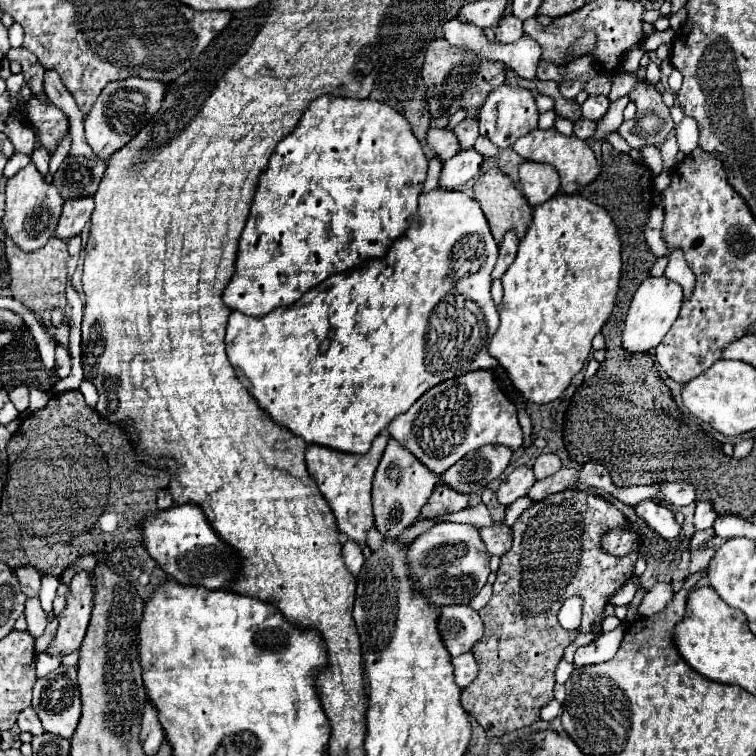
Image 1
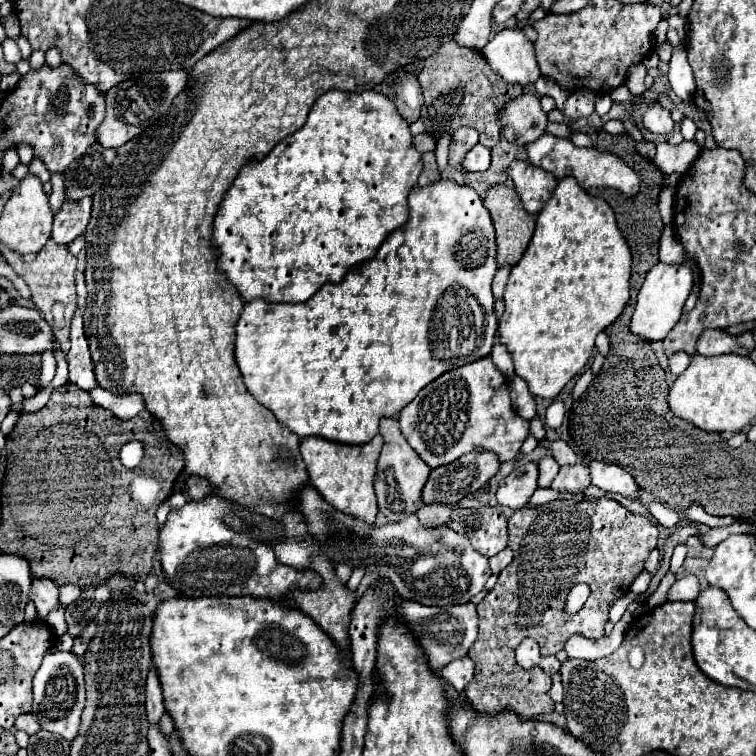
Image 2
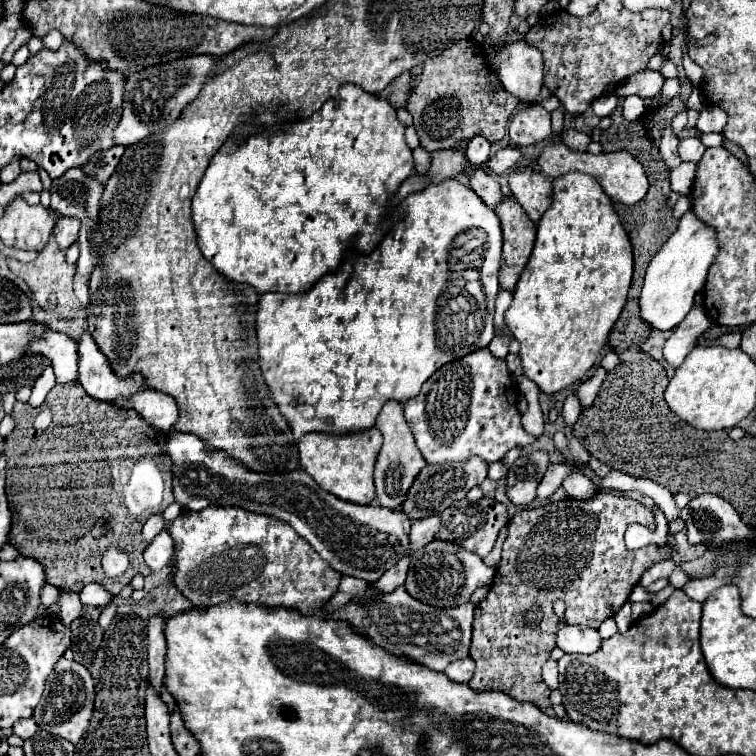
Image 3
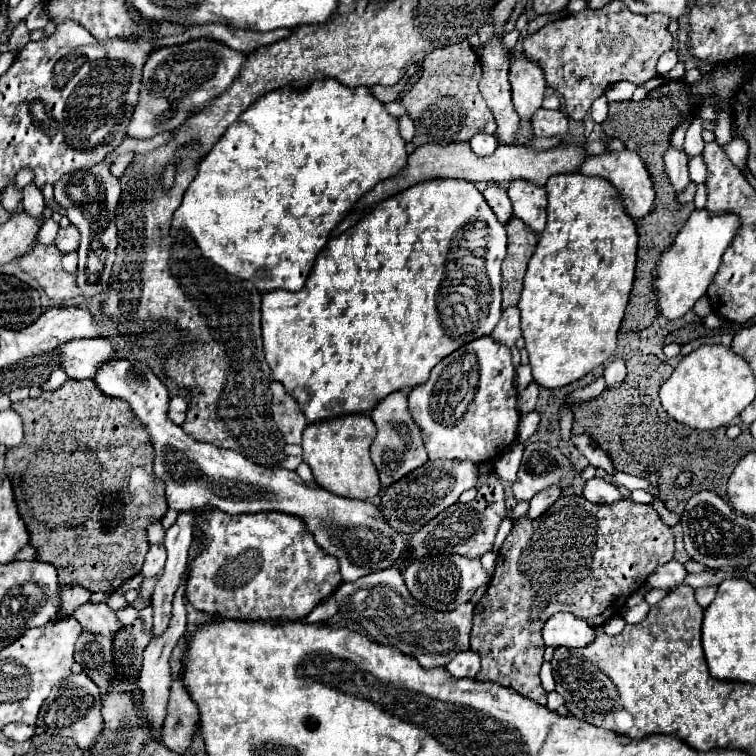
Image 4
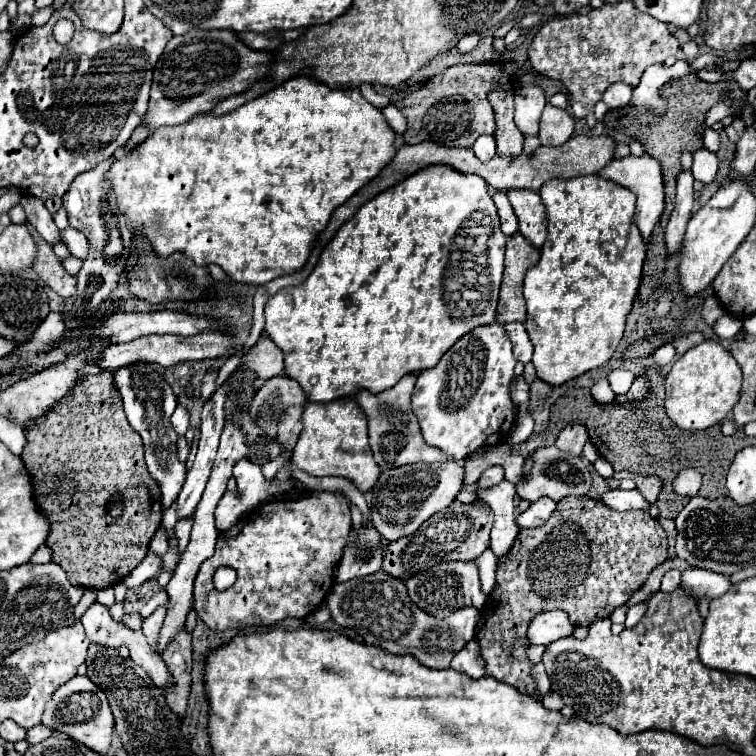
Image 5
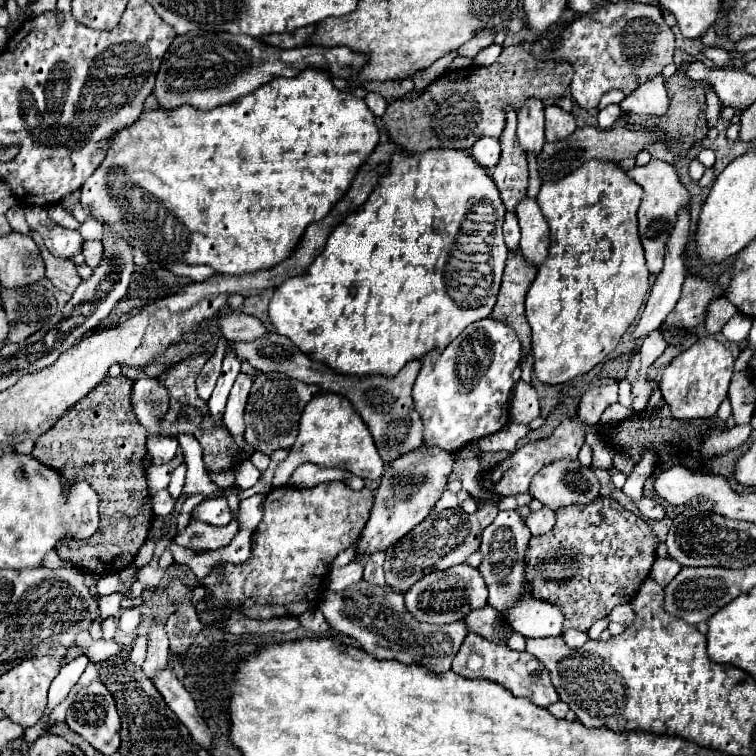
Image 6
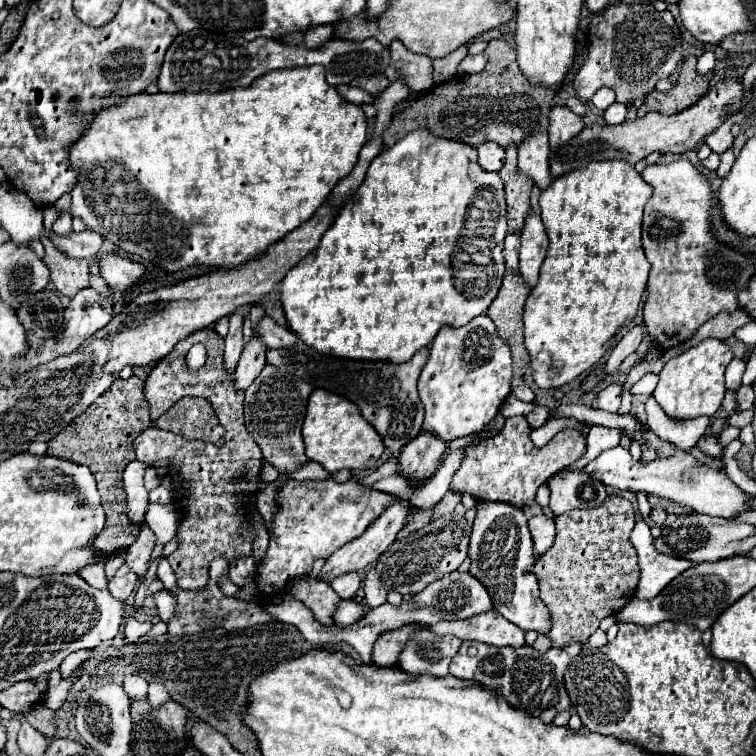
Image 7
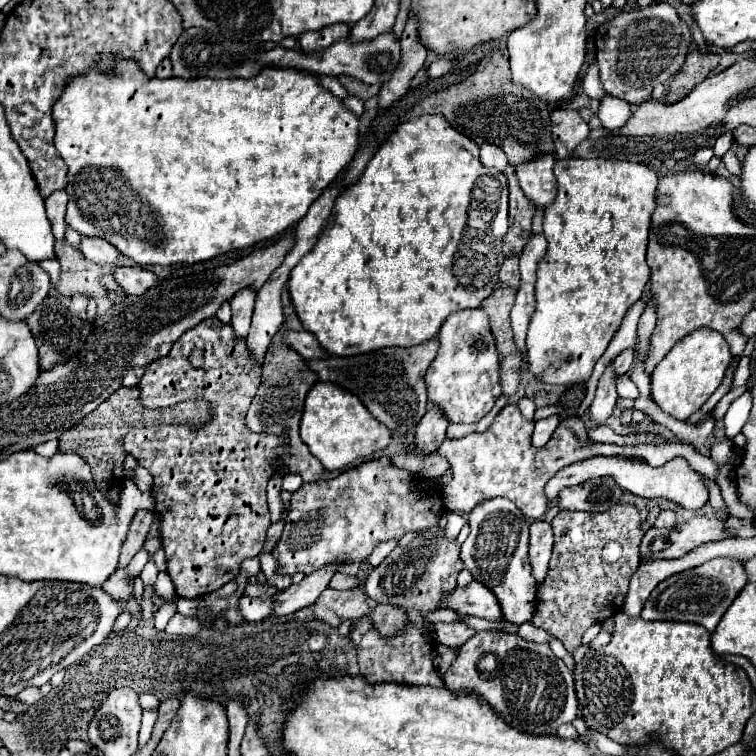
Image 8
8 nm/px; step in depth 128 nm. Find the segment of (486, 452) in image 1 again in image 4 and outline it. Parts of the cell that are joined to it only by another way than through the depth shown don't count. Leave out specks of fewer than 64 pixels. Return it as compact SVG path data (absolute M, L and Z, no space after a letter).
M428 460L424 466L398 480L396 484L382 490L380 512L392 524L394 530L402 534L412 534L428 524L442 510L458 502L460 494L468 488L474 488L478 482L478 464L474 462L432 462Z

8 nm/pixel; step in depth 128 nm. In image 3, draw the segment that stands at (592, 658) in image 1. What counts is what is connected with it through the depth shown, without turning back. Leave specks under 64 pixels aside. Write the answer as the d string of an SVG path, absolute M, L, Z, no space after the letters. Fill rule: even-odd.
M626 602L624 606L614 615L618 632L624 634L630 628L631 624L634 623L634 619L630 616L630 602ZM560 626L558 630L558 648L566 654L594 654L600 650L602 638L596 630L584 626Z

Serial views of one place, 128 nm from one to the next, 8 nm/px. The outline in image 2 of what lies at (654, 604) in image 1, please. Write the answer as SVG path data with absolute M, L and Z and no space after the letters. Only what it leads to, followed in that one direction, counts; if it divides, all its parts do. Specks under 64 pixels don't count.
M684 576L682 580L676 580L672 584L672 588L668 590L668 596L666 600L672 602L672 600L694 600L700 592L700 584L698 584L698 578L696 576Z

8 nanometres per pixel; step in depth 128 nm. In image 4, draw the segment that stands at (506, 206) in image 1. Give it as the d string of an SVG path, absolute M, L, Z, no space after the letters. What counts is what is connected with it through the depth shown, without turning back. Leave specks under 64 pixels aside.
M510 218L506 224L508 254L502 262L502 306L516 306L522 292L522 278L526 266L536 248L536 234L518 218Z

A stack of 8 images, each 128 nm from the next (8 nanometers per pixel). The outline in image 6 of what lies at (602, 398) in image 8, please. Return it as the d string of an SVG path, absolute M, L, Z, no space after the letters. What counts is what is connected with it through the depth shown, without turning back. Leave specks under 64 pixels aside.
M682 206L680 208L680 214L676 216L676 222L670 230L670 236L668 236L668 242L666 242L666 256L664 256L664 268L662 272L658 274L654 286L652 286L652 292L646 300L646 306L644 306L644 312L640 316L640 322L634 330L634 340L638 338L644 338L648 336L652 330L658 330L664 322L664 318L674 310L678 298L680 298L680 288L684 284L684 278L686 278L686 270L684 270L684 260L682 260L682 254L684 254L684 248L686 248L686 242L688 242L688 236L690 236L690 212L688 212L688 206Z

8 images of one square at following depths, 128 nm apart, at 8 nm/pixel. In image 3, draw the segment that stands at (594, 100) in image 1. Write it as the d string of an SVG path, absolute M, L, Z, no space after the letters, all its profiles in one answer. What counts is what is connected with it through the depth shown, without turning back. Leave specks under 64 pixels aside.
M602 94L600 98L596 98L596 102L592 102L594 114L600 116L600 118L610 116L610 112L616 108L616 102L618 102L616 94Z

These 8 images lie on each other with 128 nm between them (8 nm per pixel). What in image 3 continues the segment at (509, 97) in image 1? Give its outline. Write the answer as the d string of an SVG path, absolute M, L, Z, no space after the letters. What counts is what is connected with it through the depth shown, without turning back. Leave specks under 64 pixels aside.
M528 104L526 108L512 116L508 132L510 140L516 146L530 146L542 142L552 134L550 112L544 110L540 104Z

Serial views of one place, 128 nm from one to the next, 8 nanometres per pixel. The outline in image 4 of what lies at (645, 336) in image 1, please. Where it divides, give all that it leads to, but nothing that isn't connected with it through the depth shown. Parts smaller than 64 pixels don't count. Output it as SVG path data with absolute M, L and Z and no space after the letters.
M694 210L680 232L674 236L672 246L660 256L658 268L654 270L654 296L658 300L658 312L666 320L682 318L700 296L706 294L724 250L740 228L736 214L708 214L706 210Z

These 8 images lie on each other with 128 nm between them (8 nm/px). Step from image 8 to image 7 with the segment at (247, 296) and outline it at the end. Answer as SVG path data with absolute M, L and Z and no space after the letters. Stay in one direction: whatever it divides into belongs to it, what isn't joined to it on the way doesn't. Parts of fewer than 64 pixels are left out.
M236 312L230 316L230 332L226 336L226 348L224 348L224 368L228 374L236 370L242 352L242 322L244 322L244 314Z

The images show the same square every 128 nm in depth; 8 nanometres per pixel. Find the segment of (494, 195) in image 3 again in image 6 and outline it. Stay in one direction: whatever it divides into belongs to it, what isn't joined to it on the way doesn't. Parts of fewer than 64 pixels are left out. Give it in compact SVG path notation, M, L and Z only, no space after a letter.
M506 210L506 220L504 220L504 238L508 250L516 250L520 242L520 228L518 228L518 218L514 212Z

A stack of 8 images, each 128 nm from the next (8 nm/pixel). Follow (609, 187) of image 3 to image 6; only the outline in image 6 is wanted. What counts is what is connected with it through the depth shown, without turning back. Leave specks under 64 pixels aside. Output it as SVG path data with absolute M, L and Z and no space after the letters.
M650 160L644 166L634 166L626 174L638 186L642 186L642 190L644 190L640 210L638 210L638 226L640 226L642 246L644 246L644 252L646 252L648 270L654 272L654 274L660 274L660 270L664 266L664 246L666 246L668 234L672 230L672 224L676 220L676 212L684 204L690 204L690 192L680 182L676 166L672 166L668 162L662 162L662 160Z

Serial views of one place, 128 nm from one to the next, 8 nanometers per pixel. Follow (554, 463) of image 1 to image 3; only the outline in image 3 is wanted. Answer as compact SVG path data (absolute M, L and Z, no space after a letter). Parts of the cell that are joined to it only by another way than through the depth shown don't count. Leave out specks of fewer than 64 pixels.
M548 464L548 470L546 470L542 482L538 484L538 498L544 500L544 498L548 498L550 494L554 494L554 492L560 488L564 476L566 476L570 470L572 470L572 468L566 466L566 464Z

